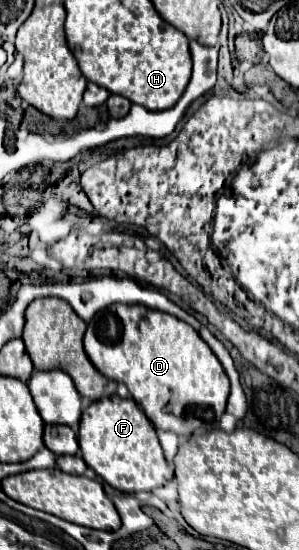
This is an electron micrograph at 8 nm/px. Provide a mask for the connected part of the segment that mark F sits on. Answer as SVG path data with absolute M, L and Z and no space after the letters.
M119 383L115 396L91 402L91 406L81 414L79 424L81 456L85 464L91 470L95 470L97 476L101 476L109 486L117 490L123 492L155 490L159 486L165 486L173 478L173 472L167 468L153 424L147 420L139 404L128 397L127 387Z

